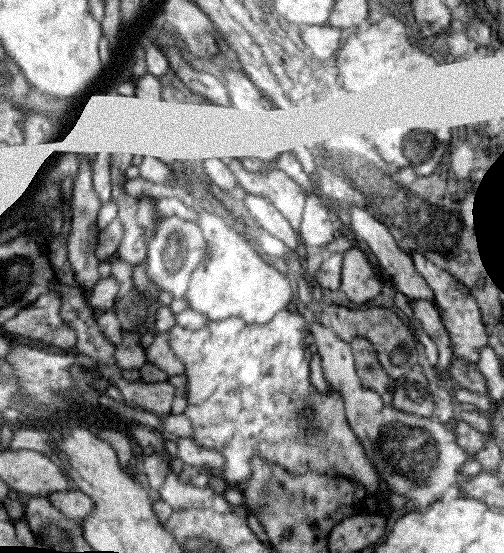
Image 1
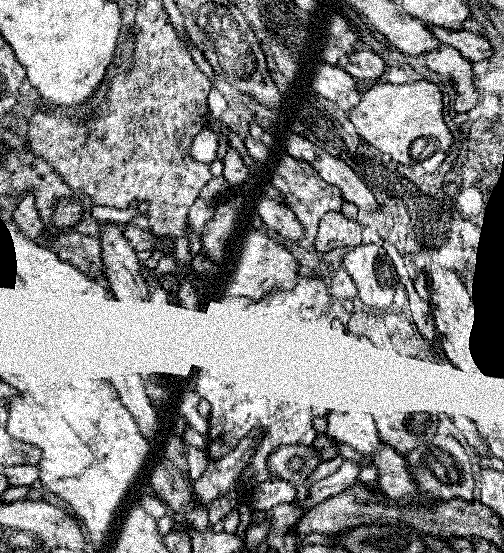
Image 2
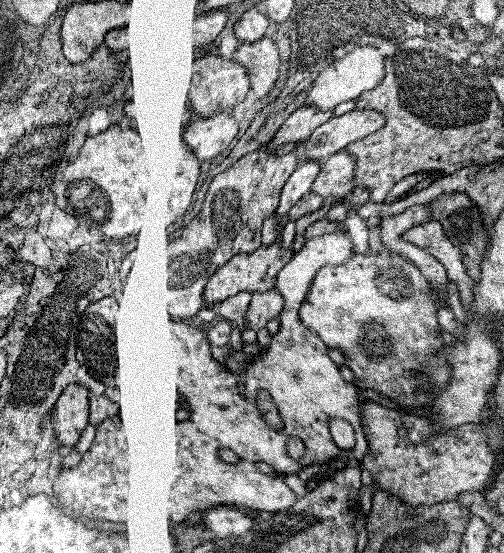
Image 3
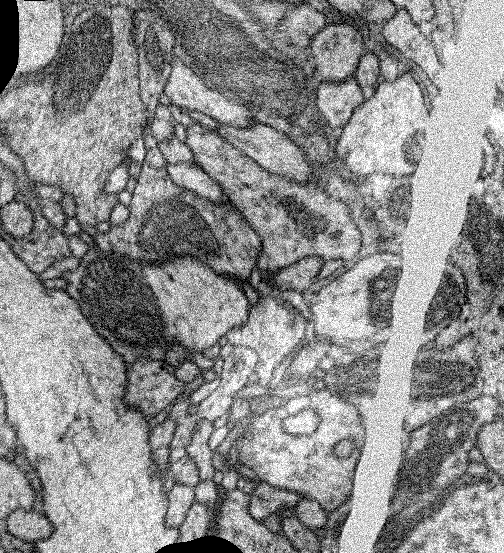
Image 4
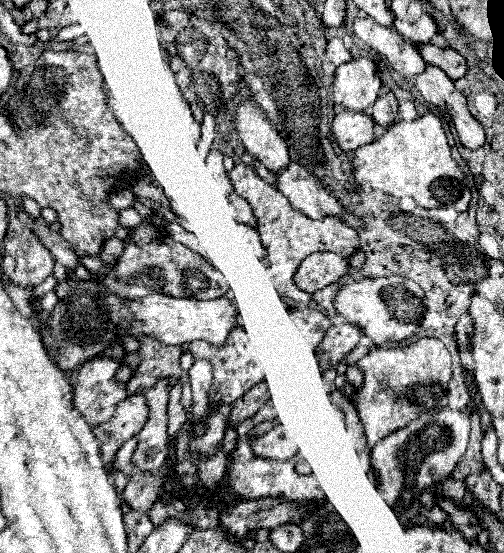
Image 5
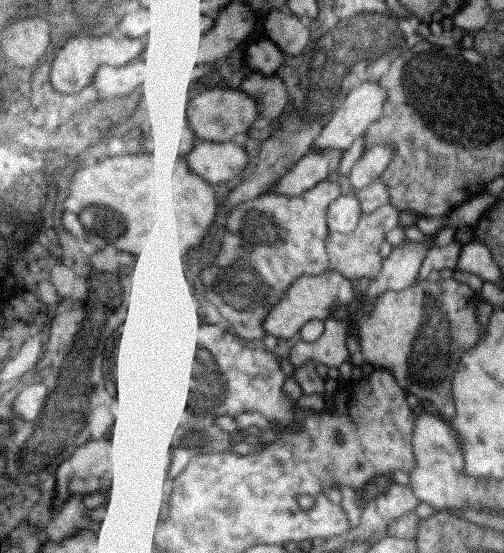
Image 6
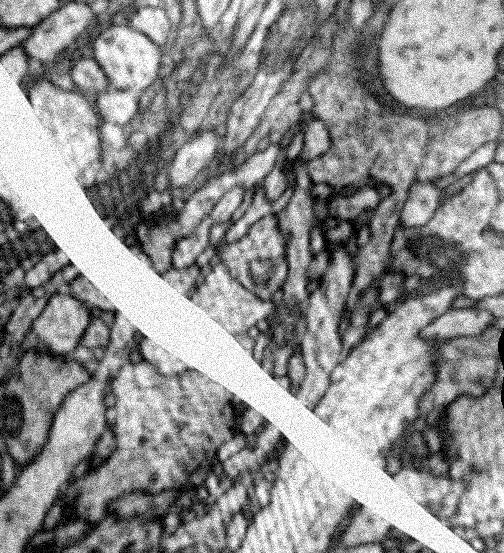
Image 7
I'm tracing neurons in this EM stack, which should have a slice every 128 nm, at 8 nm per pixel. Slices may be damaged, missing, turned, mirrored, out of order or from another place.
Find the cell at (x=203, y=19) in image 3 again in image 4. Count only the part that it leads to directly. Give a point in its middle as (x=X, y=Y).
(x=400, y=31)

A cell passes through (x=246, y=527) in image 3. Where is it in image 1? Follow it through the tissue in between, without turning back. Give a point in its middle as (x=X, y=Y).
(x=356, y=533)

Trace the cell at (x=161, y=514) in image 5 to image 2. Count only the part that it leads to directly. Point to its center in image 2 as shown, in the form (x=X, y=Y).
(x=121, y=267)

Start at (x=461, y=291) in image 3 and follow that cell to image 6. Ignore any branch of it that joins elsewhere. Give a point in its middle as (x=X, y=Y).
(x=473, y=257)

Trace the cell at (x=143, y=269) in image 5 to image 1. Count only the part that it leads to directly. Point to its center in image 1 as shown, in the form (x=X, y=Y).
(x=174, y=248)

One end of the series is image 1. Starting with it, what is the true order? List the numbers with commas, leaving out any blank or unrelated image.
1, 7, 2, 5, 4, 6, 3

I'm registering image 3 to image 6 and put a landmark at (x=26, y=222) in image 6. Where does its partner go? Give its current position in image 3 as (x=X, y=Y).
(x=8, y=189)

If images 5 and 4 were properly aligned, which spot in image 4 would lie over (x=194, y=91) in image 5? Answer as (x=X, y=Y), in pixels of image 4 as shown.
(x=152, y=73)

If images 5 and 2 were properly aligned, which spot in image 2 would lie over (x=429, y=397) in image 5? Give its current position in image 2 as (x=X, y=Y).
(x=413, y=430)

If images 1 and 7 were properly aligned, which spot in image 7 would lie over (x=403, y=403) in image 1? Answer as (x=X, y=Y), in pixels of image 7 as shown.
(x=2, y=478)

